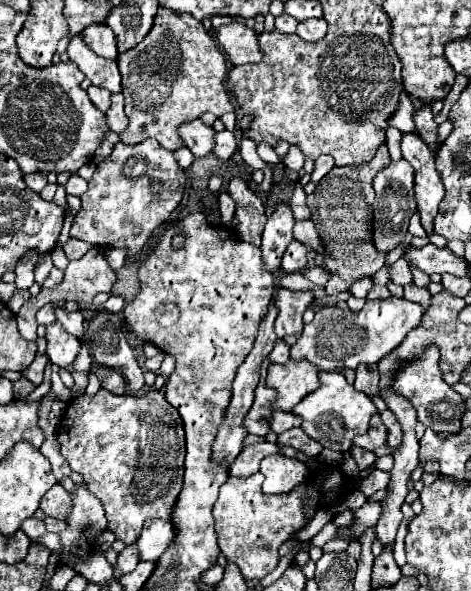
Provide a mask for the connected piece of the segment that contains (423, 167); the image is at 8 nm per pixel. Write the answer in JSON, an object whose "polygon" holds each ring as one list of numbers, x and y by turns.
{"polygon":[[402,135,402,155,414,167,414,197,418,203,418,215,428,235,434,233,434,217,438,205,444,199,444,185,436,171,434,155,418,135]]}

